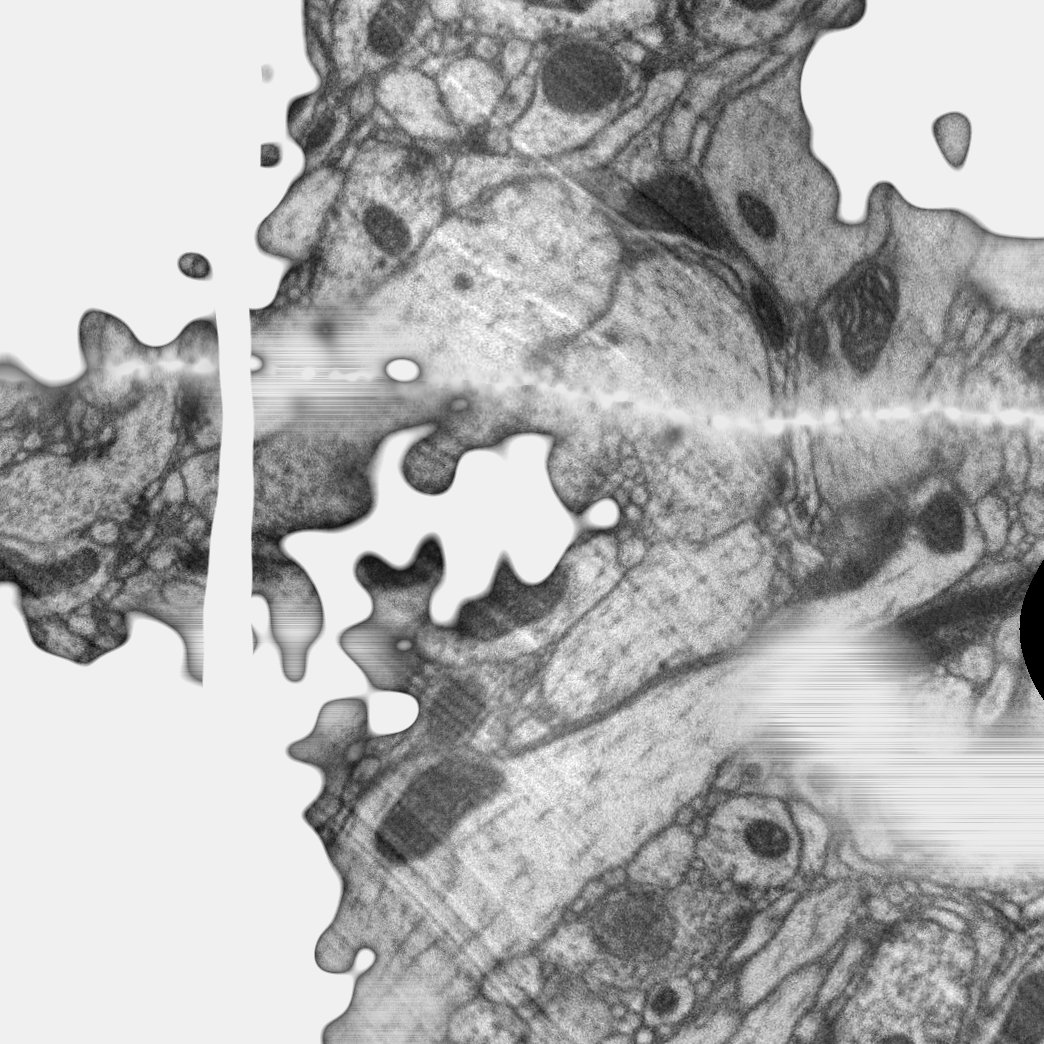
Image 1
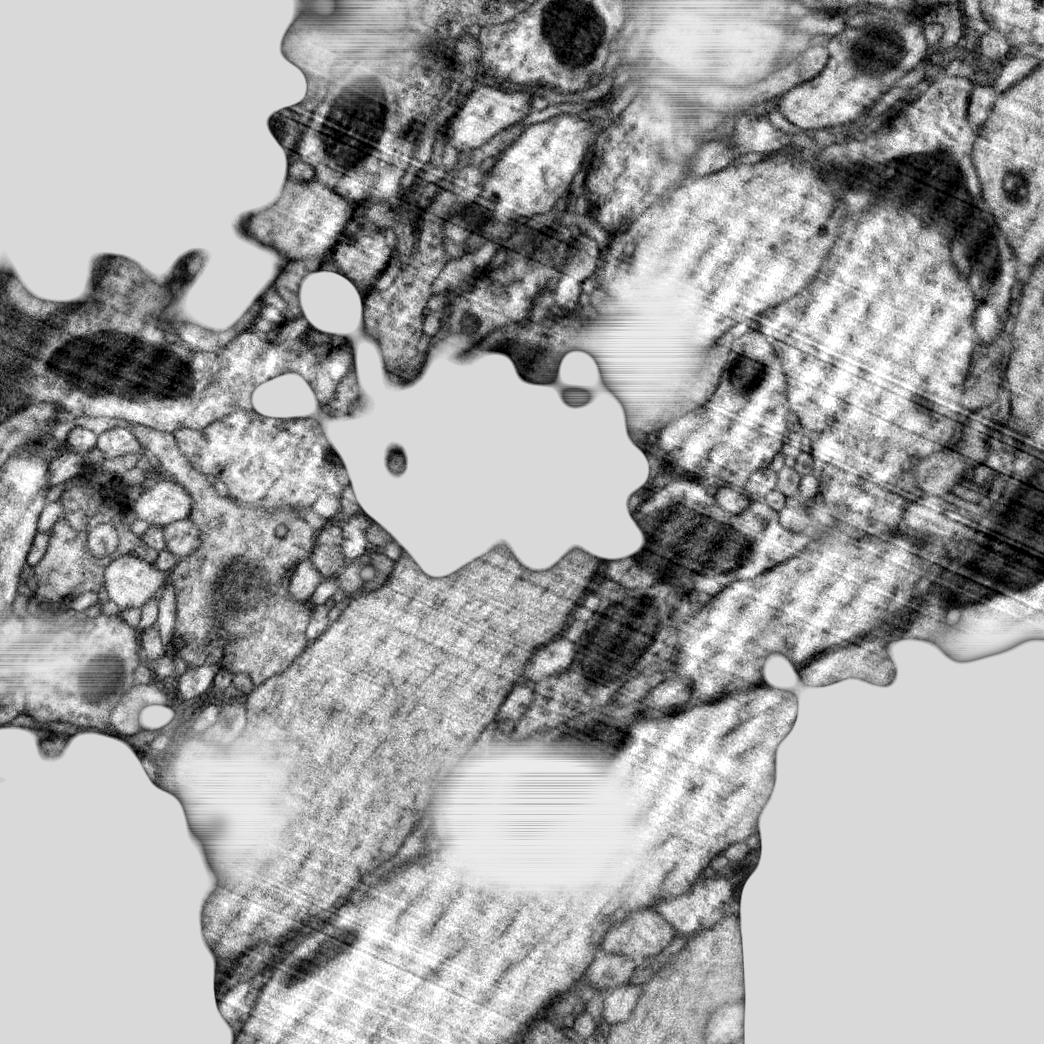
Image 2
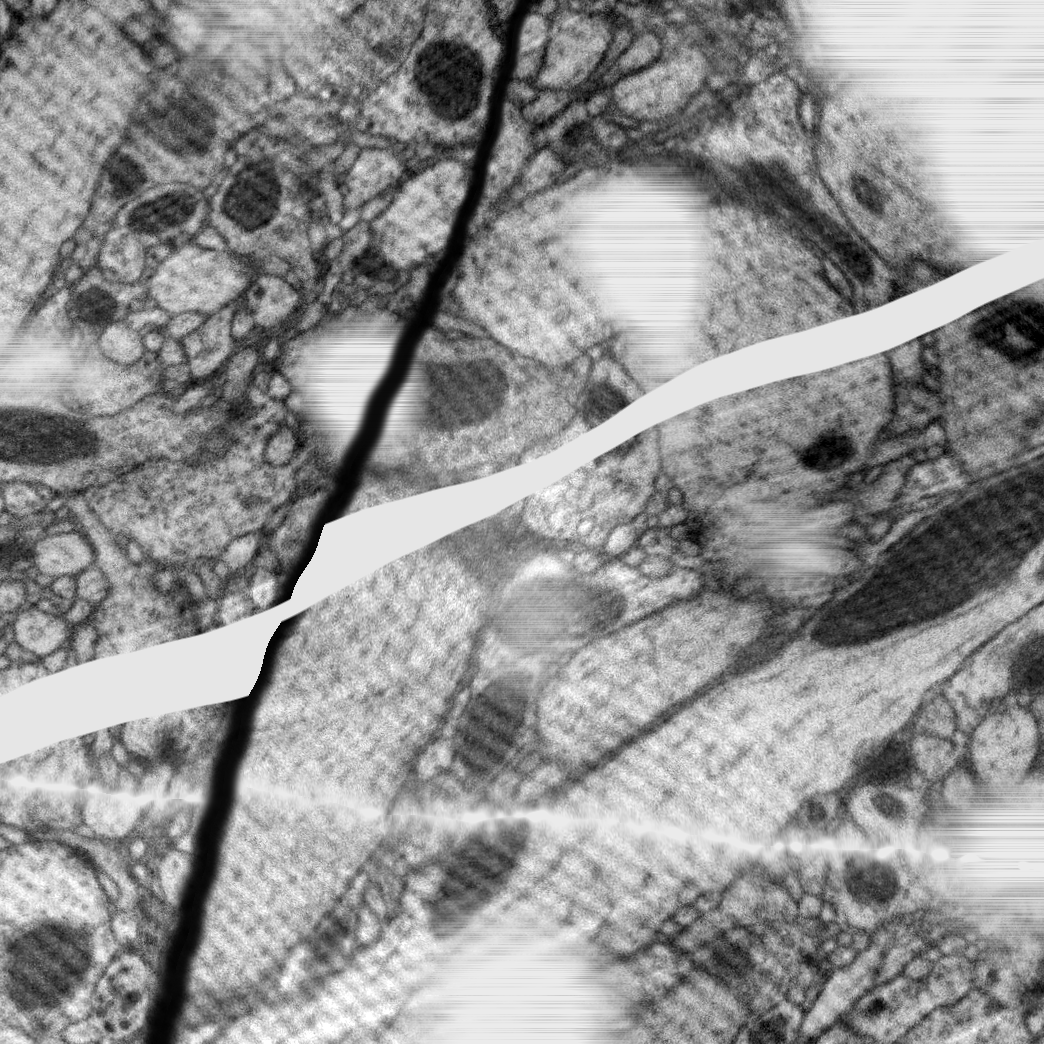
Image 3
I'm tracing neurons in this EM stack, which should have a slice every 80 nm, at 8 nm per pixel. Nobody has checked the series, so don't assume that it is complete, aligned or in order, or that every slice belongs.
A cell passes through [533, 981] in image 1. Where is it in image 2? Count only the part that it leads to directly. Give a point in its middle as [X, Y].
[645, 935]

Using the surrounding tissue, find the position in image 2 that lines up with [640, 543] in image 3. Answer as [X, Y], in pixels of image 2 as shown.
[777, 491]

